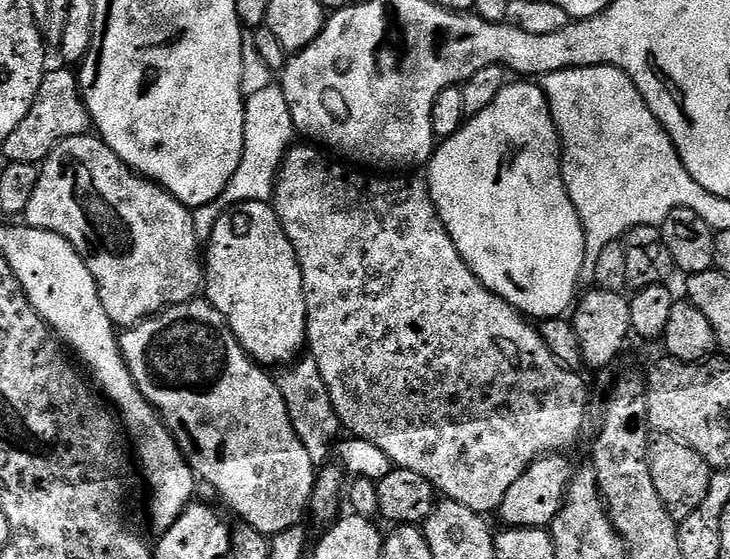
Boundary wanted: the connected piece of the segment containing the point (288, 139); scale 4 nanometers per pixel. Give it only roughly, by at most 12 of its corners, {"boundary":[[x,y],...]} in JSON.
{"boundary":[[283,87],[245,99],[242,162],[192,213],[202,242],[238,204],[267,204],[297,136]]}

